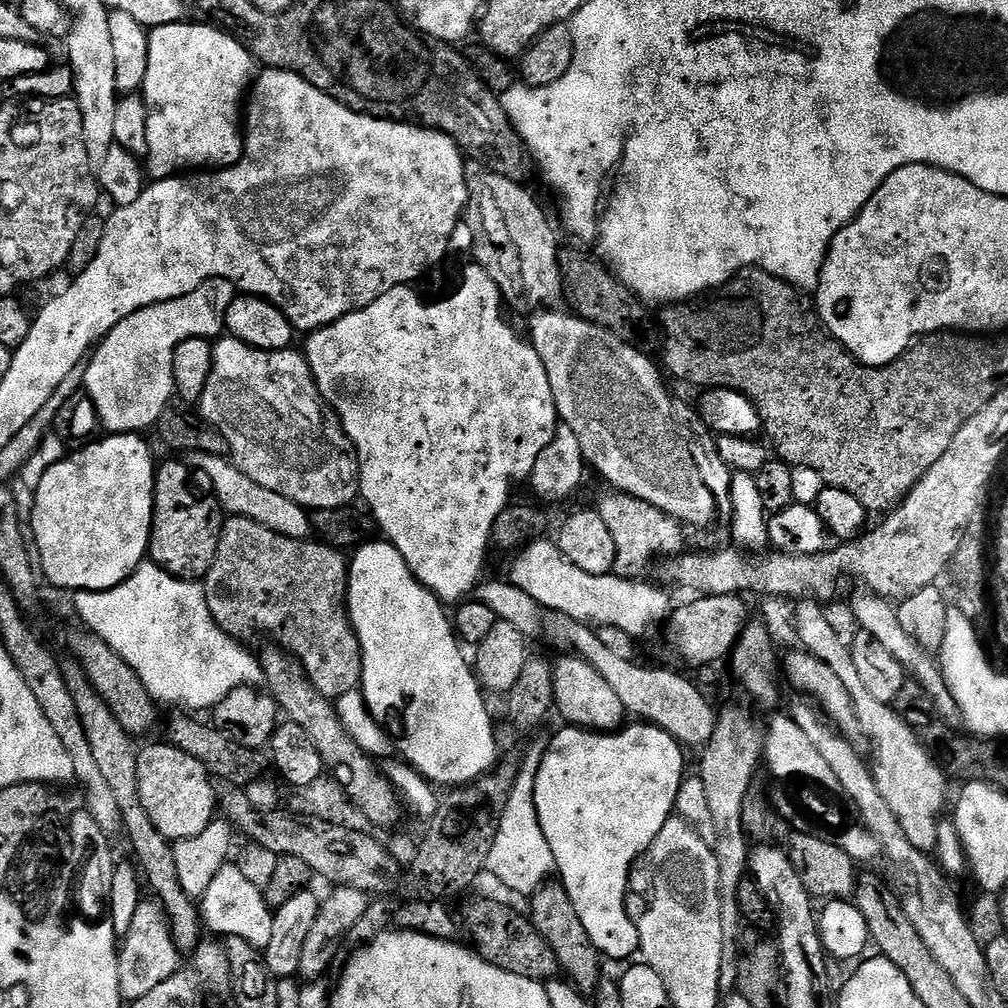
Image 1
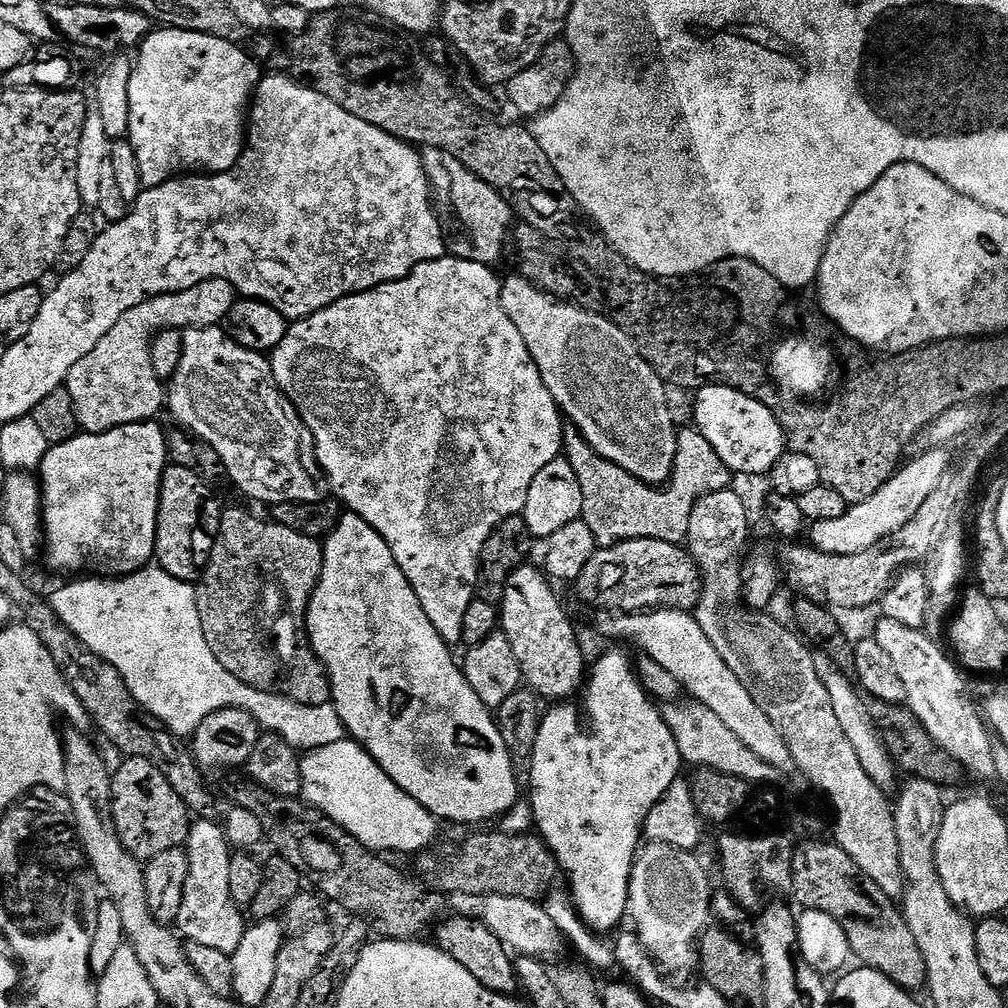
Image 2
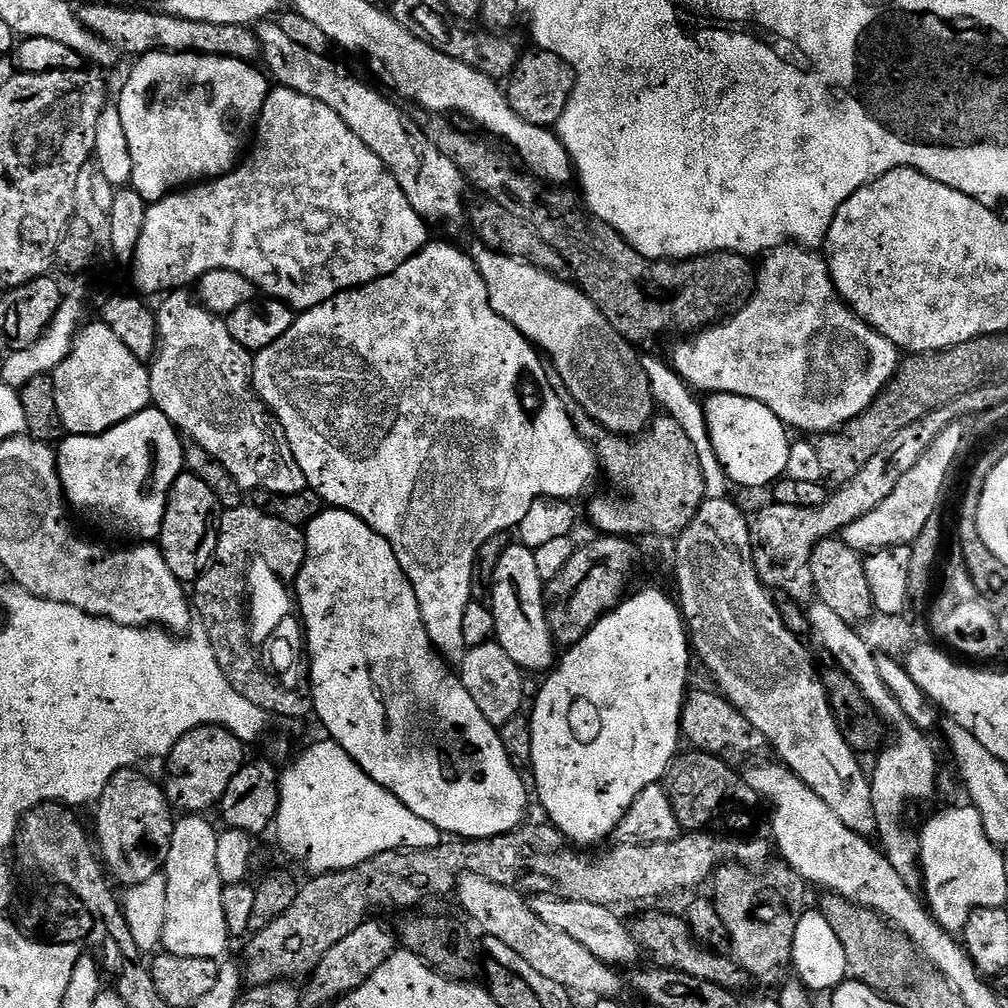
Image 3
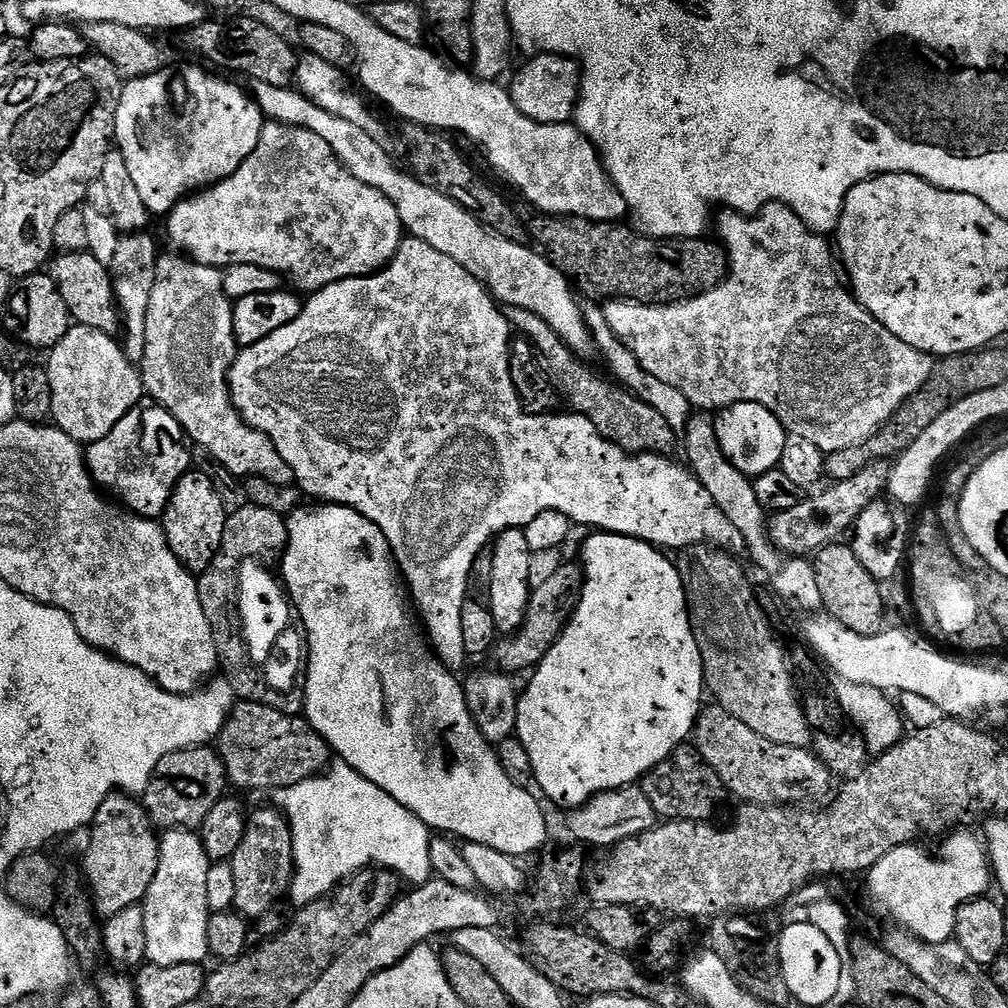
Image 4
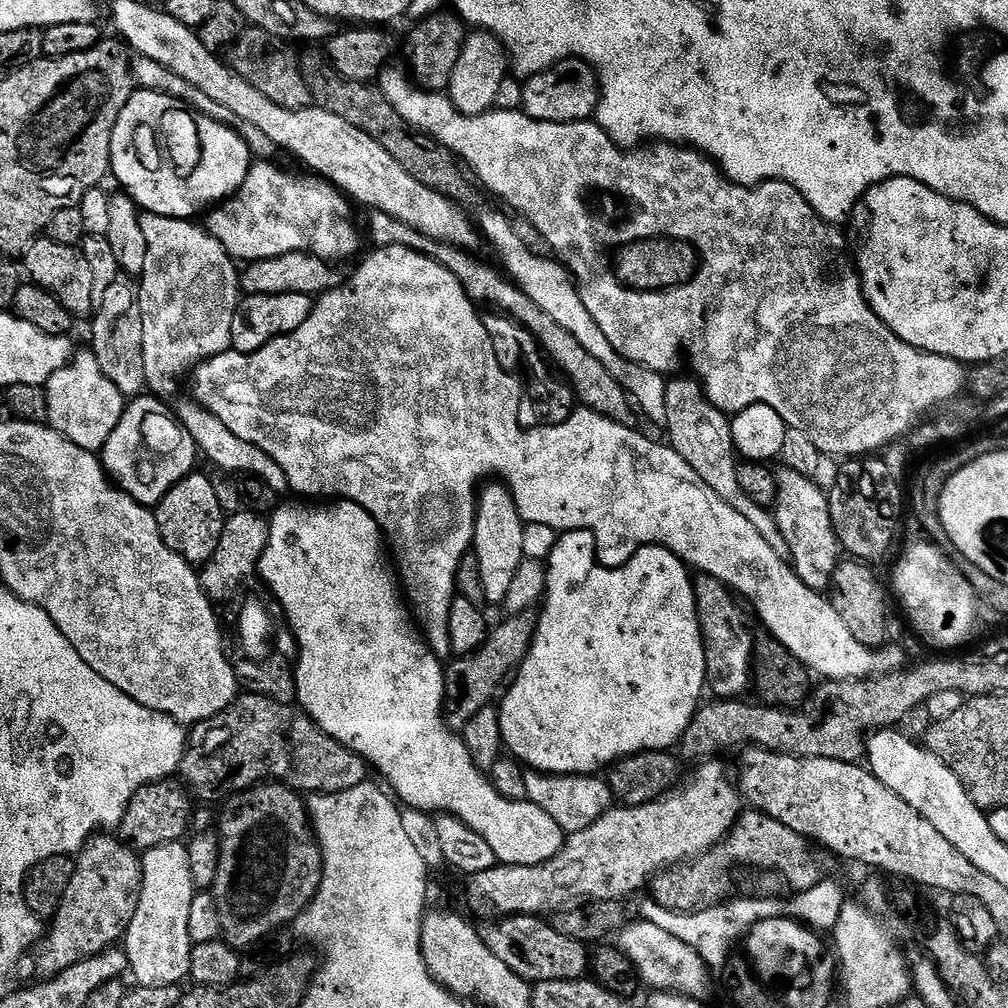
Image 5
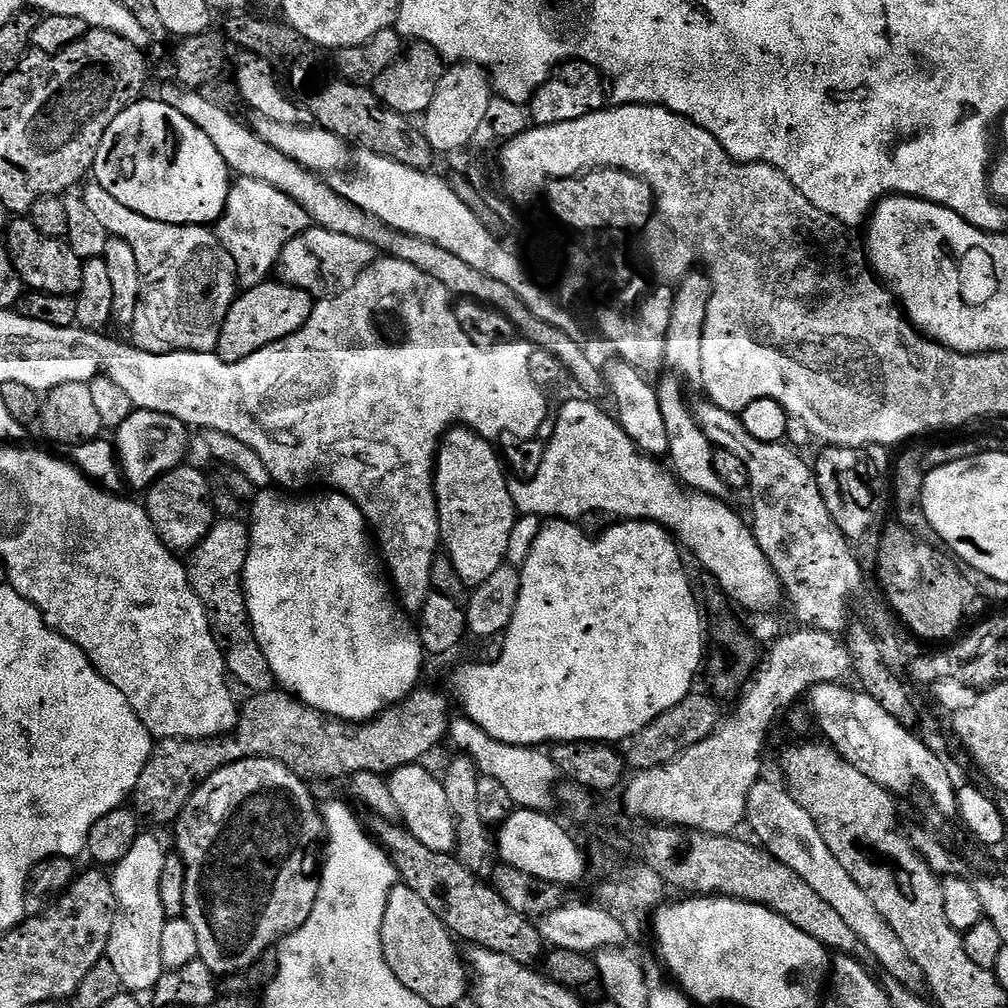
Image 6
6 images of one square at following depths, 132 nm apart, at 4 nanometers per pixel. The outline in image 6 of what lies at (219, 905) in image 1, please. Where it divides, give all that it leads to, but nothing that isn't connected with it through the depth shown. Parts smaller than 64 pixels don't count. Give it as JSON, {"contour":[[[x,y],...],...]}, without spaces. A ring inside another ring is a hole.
{"contour":[[[156,836],[136,837],[130,854],[115,865],[112,885],[116,888],[118,923],[108,943],[106,959],[114,962],[121,985],[133,994],[151,993],[165,972],[162,960],[162,930],[165,914],[160,893],[166,851]]]}

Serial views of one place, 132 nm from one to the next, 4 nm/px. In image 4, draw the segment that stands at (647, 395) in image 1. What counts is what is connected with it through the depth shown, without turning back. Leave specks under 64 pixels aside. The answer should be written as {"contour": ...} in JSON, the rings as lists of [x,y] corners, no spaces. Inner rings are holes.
{"contour":[[[255,82],[251,87],[252,99],[269,121],[288,124],[292,128],[308,128],[318,134],[328,143],[330,150],[334,150],[350,174],[354,174],[354,178],[384,194],[394,204],[394,210],[398,210],[405,233],[426,242],[426,246],[434,246],[434,250],[446,254],[446,258],[454,258],[454,262],[461,264],[477,282],[483,284],[501,305],[525,308],[538,314],[542,322],[550,322],[554,334],[558,334],[558,338],[562,338],[577,357],[588,358],[591,352],[593,354],[592,334],[584,321],[581,305],[572,297],[570,281],[548,261],[547,256],[535,247],[528,248],[527,243],[519,244],[494,234],[457,200],[426,186],[407,171],[399,172],[395,162],[388,157],[389,149],[385,145],[374,142],[366,130],[358,130],[358,126],[342,122],[342,118],[334,118],[334,114],[314,106],[314,102],[307,100],[295,87],[279,88],[266,82]]]}

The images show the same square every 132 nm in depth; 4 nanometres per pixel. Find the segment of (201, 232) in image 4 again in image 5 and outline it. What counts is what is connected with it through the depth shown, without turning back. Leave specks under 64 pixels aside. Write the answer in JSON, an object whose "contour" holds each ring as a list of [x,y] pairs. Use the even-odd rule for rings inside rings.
{"contour":[[[253,163],[236,195],[207,213],[208,233],[222,244],[228,255],[236,262],[265,260],[295,252],[306,252],[309,256],[316,256],[329,262],[337,262],[336,260],[344,260],[347,256],[354,255],[360,248],[362,232],[361,229],[360,232],[356,229],[356,224],[352,221],[352,212],[348,209],[349,201],[344,193],[332,181],[319,175],[304,175],[308,176],[295,176],[294,173],[287,172],[276,164]]]}

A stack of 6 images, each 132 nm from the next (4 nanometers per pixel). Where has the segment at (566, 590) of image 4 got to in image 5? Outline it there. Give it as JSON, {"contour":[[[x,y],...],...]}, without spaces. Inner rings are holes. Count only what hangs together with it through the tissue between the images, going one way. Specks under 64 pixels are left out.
{"contour":[[[531,611],[517,612],[509,615],[508,620],[504,620],[500,625],[493,627],[489,631],[488,639],[484,645],[478,650],[474,650],[469,656],[456,656],[455,659],[447,665],[444,673],[444,712],[448,727],[453,730],[463,729],[466,722],[470,722],[470,718],[474,718],[474,714],[478,714],[478,710],[489,707],[493,703],[492,695],[496,692],[496,683],[513,670],[519,669],[520,663],[524,660],[524,655],[528,653],[528,647],[532,644],[532,635],[536,633],[537,617]]]}

